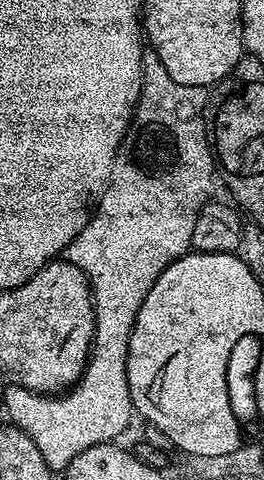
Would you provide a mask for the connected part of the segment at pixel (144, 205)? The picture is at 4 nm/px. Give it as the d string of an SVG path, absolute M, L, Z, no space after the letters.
M152 48L142 49L141 95L137 108L133 111L133 121L129 131L125 133L121 147L117 150L115 164L111 168L111 176L103 196L97 201L93 217L75 236L75 240L67 251L68 262L81 269L89 281L94 306L94 336L92 350L81 378L60 395L69 402L73 394L77 394L77 406L97 406L97 414L105 418L105 414L113 414L109 422L109 430L113 434L101 434L101 442L116 443L130 429L135 418L131 392L127 384L127 348L131 340L131 328L135 324L135 316L139 308L143 308L143 300L147 300L147 292L151 292L151 284L159 280L159 276L175 260L190 253L193 241L191 232L195 232L195 220L199 212L210 201L215 182L215 155L207 129L207 90L203 86L177 86L171 76L163 68L159 56Z

